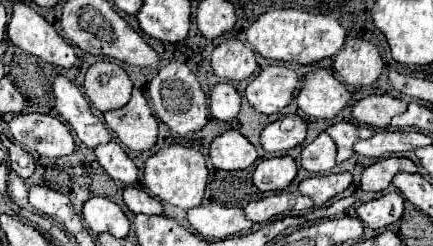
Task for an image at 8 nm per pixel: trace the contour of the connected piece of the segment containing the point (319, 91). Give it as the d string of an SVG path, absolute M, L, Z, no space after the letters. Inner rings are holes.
M317 70L305 76L303 88L297 96L299 108L313 118L331 120L335 118L343 108L351 106L353 94L333 78L329 70Z

